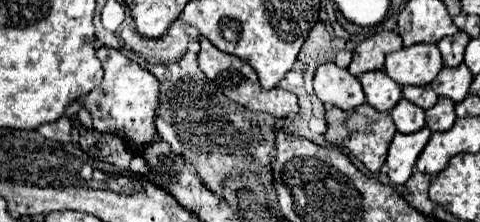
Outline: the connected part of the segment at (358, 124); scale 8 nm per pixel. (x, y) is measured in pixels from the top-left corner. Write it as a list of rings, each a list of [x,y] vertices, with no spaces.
[[[365,102],[365,104],[357,106],[355,110],[329,108],[325,112],[325,120],[327,120],[327,132],[325,132],[327,142],[331,142],[335,146],[349,148],[349,152],[355,154],[357,160],[361,160],[369,172],[381,170],[381,166],[385,164],[385,156],[387,156],[387,148],[391,144],[391,138],[397,132],[389,112],[379,112]]]

